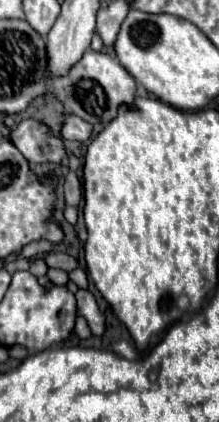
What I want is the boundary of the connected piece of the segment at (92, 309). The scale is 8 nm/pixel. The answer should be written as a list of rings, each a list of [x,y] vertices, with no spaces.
[[[79,289],[75,293],[75,297],[77,297],[77,313],[87,319],[93,335],[101,337],[103,331],[105,331],[105,319],[101,315],[99,307],[97,307],[97,301],[95,301],[93,293],[87,291],[87,289]]]

